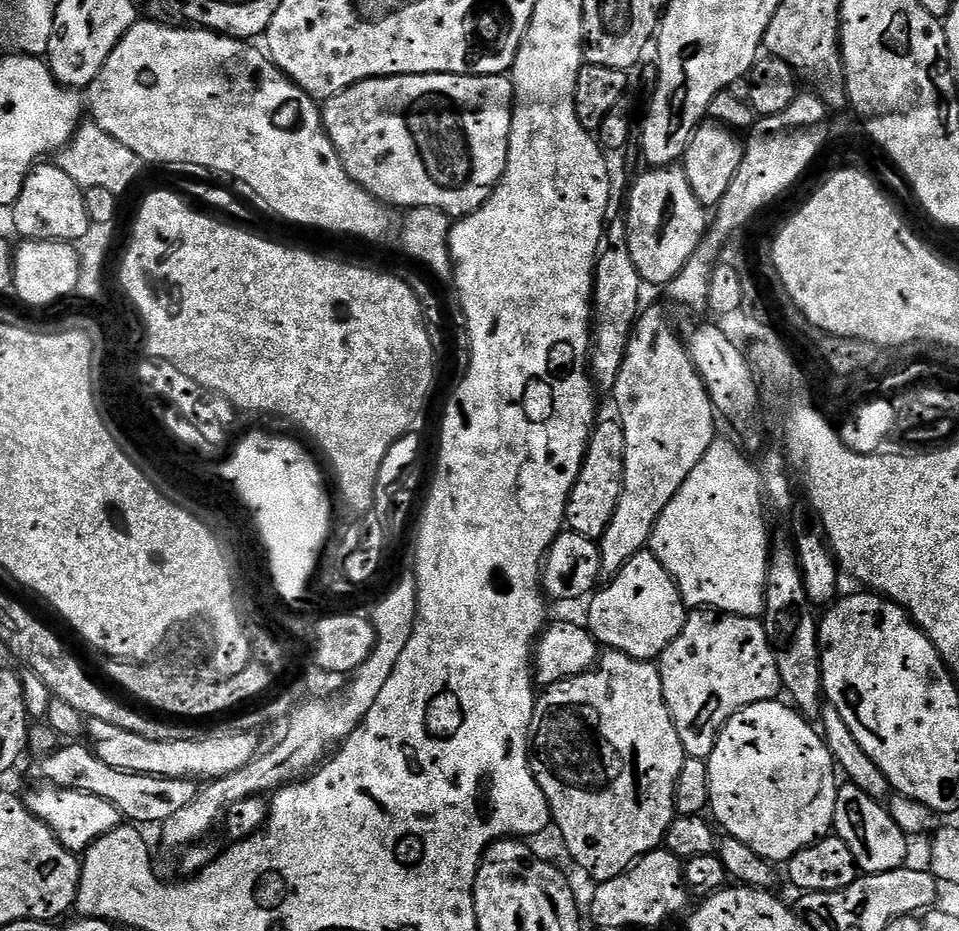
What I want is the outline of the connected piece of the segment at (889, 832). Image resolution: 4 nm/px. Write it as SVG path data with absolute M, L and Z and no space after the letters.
M845 783L836 793L834 806L834 832L854 854L854 862L861 873L892 872L905 867L909 837L894 822L891 811L881 801L867 796L858 786Z

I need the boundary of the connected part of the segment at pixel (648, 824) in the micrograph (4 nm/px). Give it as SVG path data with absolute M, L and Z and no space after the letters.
M608 650L601 655L591 672L583 672L557 684L547 685L536 698L532 729L528 731L528 743L528 761L532 763L532 773L538 786L542 786L542 794L546 794L552 819L566 838L566 846L569 847L569 854L575 867L584 868L593 881L603 882L624 875L641 856L647 852L657 851L663 845L664 835L677 817L674 786L678 782L678 774L682 774L686 757L682 742L678 738L678 730L674 726L674 718L666 706L660 669L655 663L636 660L634 657L628 657L626 653Z

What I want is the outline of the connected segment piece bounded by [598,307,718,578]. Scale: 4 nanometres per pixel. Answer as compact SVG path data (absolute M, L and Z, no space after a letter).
M645 307L641 311L628 343L622 370L618 370L618 382L610 396L611 399L616 399L615 415L626 434L626 458L622 494L618 498L614 518L610 518L610 526L606 526L603 536L598 541L600 570L608 578L612 578L632 558L649 547L652 531L662 510L670 506L670 498L674 498L674 494L682 490L682 482L690 478L690 470L694 470L694 466L702 462L706 450L710 450L710 446L718 438L718 413L706 390L704 380L698 374L688 349L684 346L681 333L672 329L671 322L664 317L660 308Z

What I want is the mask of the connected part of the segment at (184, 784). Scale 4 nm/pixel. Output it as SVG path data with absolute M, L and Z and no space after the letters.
M68 742L57 747L55 752L41 756L35 761L32 776L36 782L54 788L78 790L82 794L98 794L98 798L106 798L106 802L114 802L118 806L121 817L136 826L144 824L163 825L173 814L178 814L185 806L194 802L198 791L197 781L175 780L165 776L143 776L133 772L114 770L98 758L91 747L84 742Z

